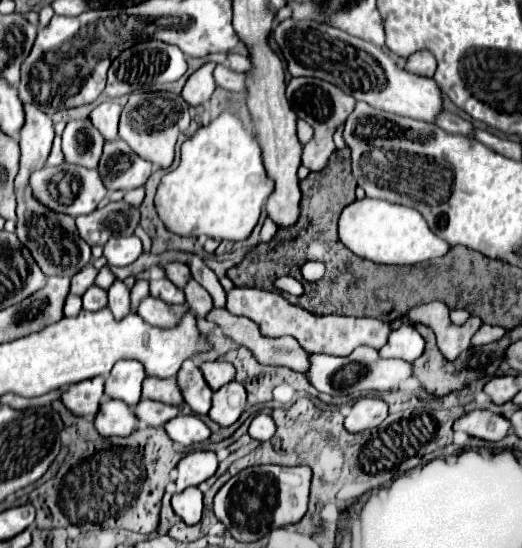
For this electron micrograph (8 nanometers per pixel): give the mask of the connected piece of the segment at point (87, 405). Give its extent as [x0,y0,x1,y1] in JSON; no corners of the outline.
[62,376,104,418]

